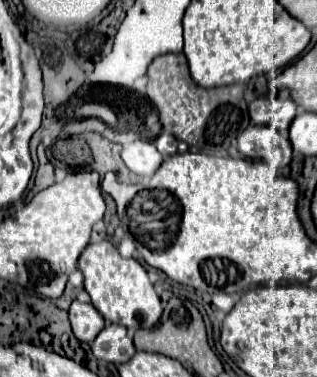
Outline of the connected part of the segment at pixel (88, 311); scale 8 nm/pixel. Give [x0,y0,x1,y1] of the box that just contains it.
[69,299,105,343]

